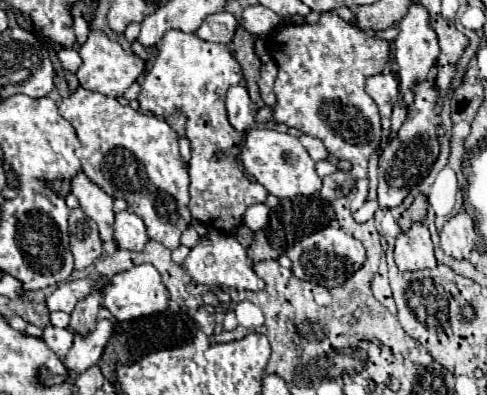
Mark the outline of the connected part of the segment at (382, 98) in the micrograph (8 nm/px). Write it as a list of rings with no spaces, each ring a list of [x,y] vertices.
[[[379,73],[369,77],[369,81],[365,83],[365,91],[377,103],[383,131],[387,131],[391,125],[391,109],[399,93],[399,83],[395,73]]]

